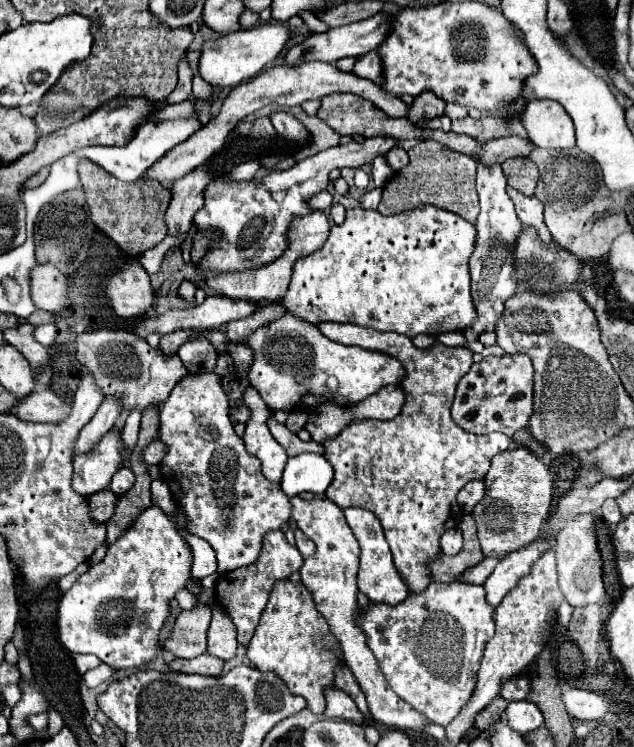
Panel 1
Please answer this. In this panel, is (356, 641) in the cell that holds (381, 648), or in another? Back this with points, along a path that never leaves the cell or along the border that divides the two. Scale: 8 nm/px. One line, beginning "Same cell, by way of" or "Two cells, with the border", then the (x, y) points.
Two cells, with the border (359, 614), (360, 628), (367, 636), (368, 648), (370, 648), (376, 660), (378, 660), (381, 673), (384, 673), (385, 676)

